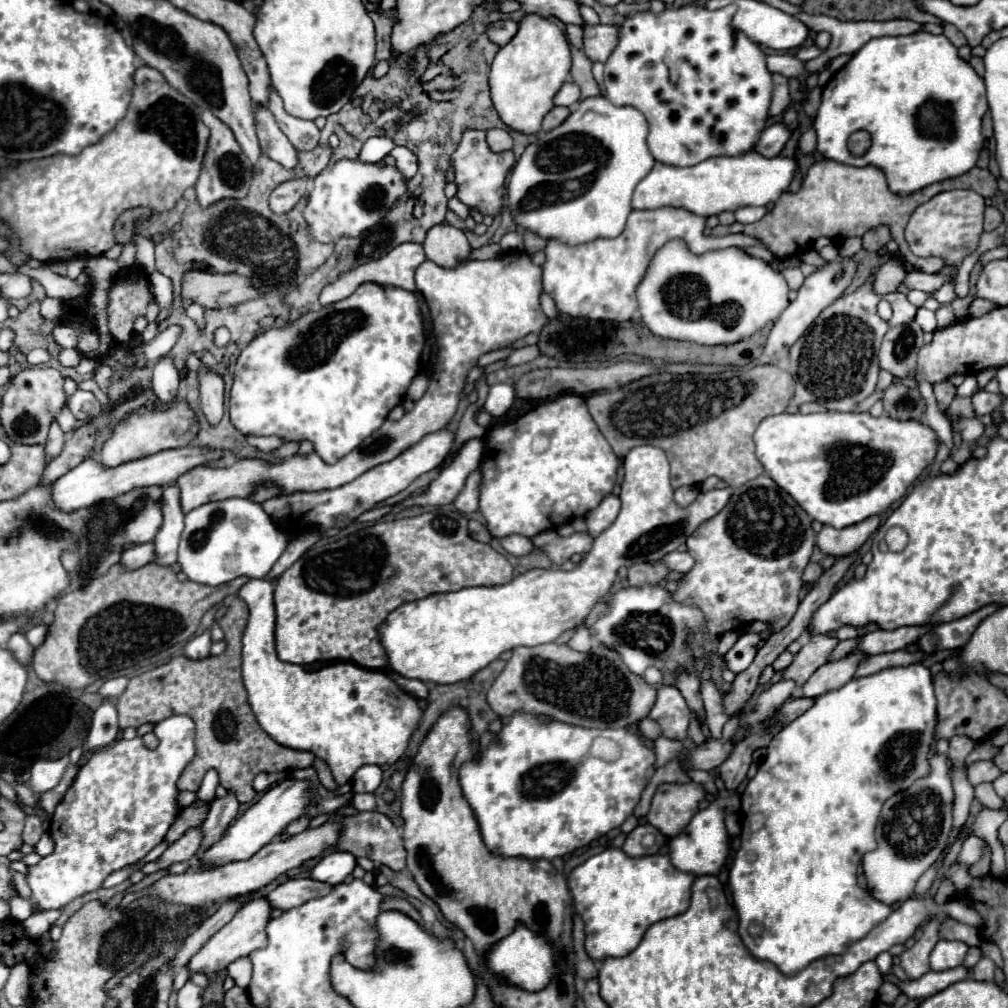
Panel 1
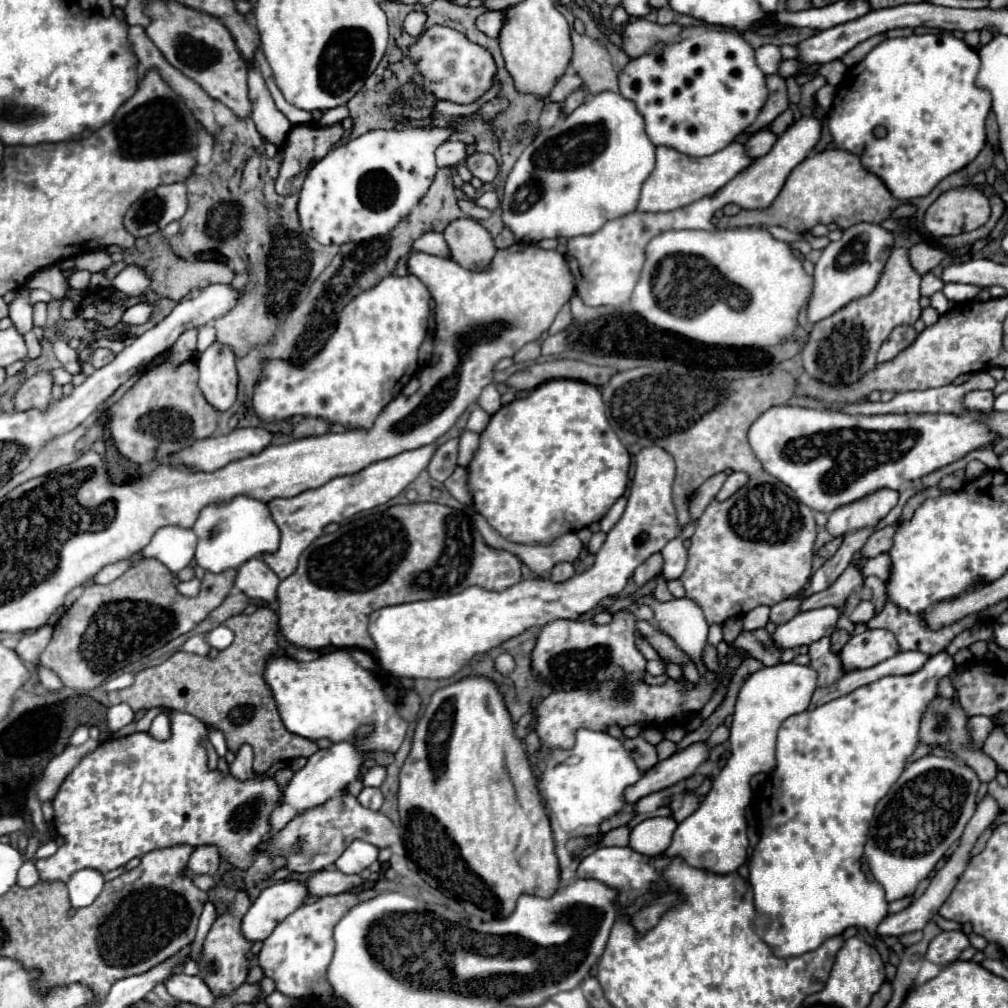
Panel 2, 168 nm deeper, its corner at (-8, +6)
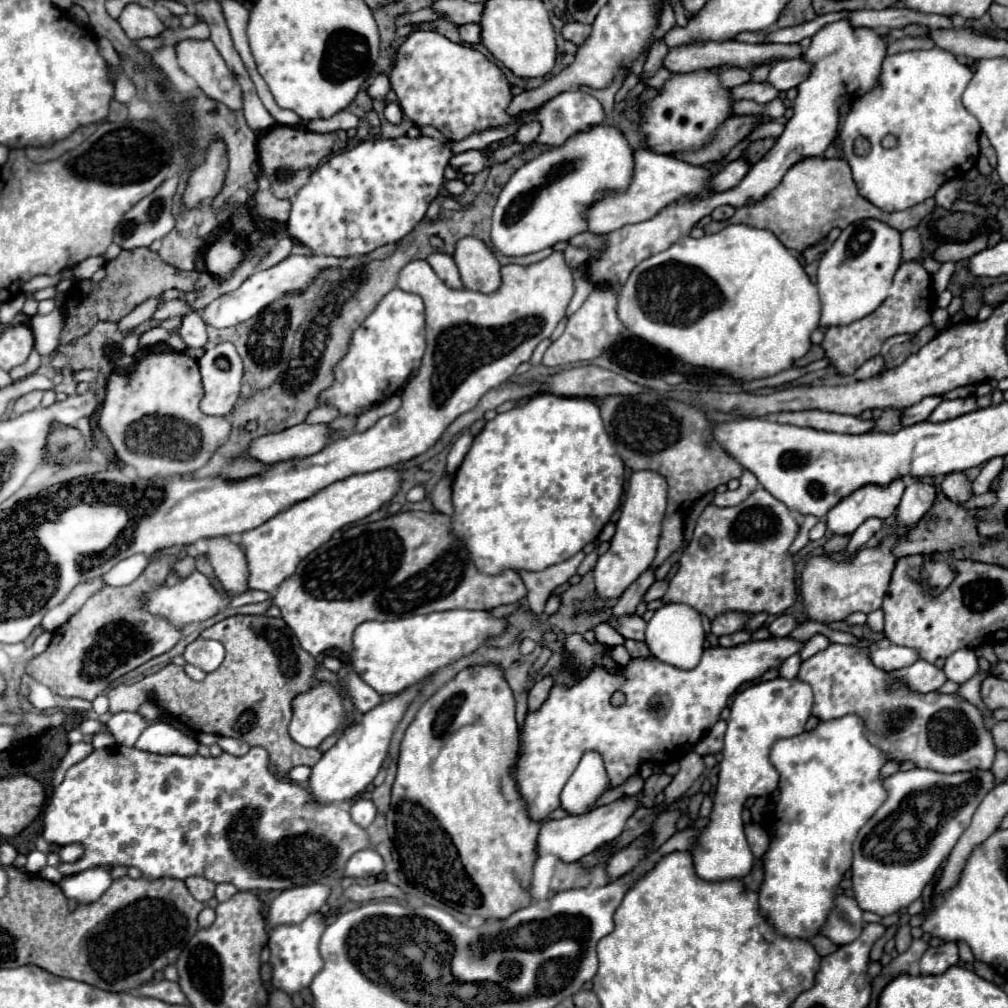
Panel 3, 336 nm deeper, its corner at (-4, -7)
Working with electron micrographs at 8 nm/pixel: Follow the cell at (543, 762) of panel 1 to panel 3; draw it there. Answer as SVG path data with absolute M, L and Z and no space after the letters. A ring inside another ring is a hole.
M596 751L584 753L562 791L562 809L566 809L570 815L592 811L596 799L606 791L606 785L608 775L602 757Z

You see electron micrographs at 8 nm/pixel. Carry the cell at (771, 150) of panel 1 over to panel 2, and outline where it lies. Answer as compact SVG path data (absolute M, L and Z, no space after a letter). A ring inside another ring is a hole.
M764 128L764 130L758 130L754 132L748 140L746 140L746 154L750 158L760 158L764 154L770 152L770 148L774 146L774 142L778 140L778 136L770 130L770 128Z

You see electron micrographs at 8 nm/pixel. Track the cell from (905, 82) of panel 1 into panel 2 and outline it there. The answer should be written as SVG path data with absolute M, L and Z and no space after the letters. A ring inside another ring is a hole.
M952 32L882 40L862 62L848 68L844 80L838 84L834 104L826 116L836 148L860 156L866 170L880 176L896 198L910 200L926 196L942 178L968 166L986 146L984 122L992 108L992 96L986 88L976 86L978 70L978 52L964 40L958 40ZM876 126L888 130L886 138L872 136Z

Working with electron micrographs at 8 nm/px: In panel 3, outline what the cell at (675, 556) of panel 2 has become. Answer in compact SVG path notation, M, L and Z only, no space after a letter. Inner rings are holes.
M656 581L656 583L646 591L644 601L650 603L650 601L654 601L654 599L660 599L660 597L666 593L666 589L668 589L668 583L666 583L666 581Z

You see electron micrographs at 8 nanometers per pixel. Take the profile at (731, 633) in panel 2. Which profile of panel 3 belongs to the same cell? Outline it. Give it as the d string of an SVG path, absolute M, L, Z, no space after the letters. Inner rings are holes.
M728 611L726 615L718 615L718 619L712 619L712 633L716 637L722 637L742 631L750 617L752 617L750 613L738 613L738 611Z

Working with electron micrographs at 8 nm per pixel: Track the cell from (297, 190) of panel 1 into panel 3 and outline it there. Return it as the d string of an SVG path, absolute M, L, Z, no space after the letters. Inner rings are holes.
M270 127L258 141L258 163L262 175L268 175L272 183L272 193L278 199L290 199L298 193L298 189L306 183L310 171L318 167L318 163L342 149L346 149L348 135L346 131L332 131L332 133L314 133L306 127Z

